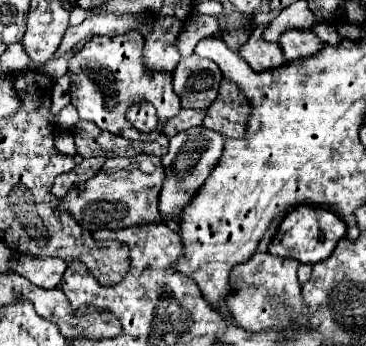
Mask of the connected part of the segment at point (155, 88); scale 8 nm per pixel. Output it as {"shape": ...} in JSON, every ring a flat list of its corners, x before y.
{"shape":[[139,31,91,37,83,49,69,59,69,73,73,83,71,103,81,119,93,121,101,131,123,135,125,139,143,139,143,135,125,119,127,107,141,99,157,109,159,125,181,111,179,97,171,87,171,73,147,75,147,69,143,67,143,35,139,35]]}

